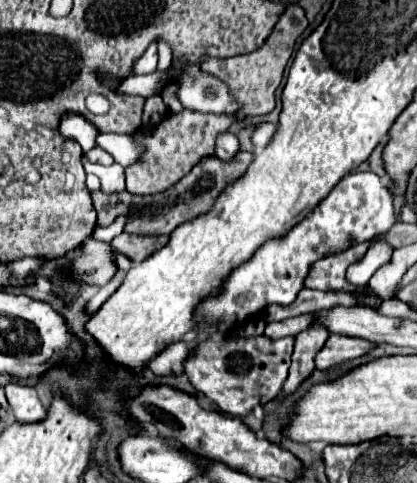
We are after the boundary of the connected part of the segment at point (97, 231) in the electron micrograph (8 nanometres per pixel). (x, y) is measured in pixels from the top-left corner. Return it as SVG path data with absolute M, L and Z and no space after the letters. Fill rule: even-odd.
M118 218L112 226L106 226L106 228L100 228L100 226L96 226L94 228L94 234L92 234L92 238L94 240L100 240L100 242L110 242L114 236L118 236L118 234L122 234L122 228L124 228L124 222L126 222L126 218Z

